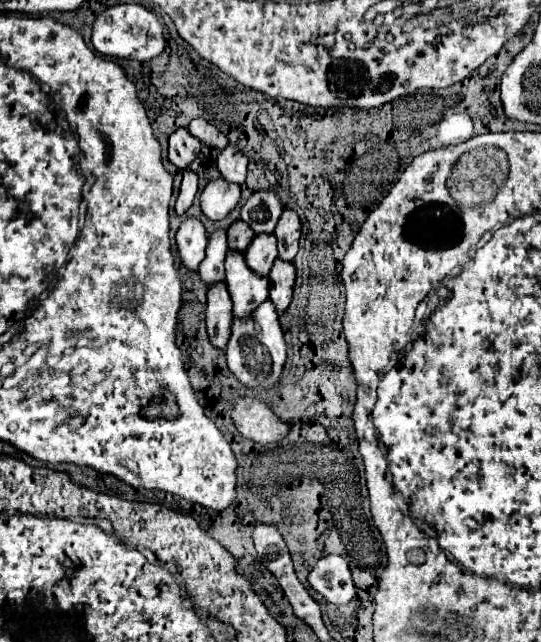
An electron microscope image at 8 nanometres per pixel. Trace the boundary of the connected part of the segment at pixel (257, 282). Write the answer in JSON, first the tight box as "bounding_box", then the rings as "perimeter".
{"bounding_box":[225,250,269,316],"perimeter":[[[229,250],[225,258],[225,282],[233,300],[233,312],[235,316],[247,316],[247,312],[253,312],[255,306],[259,306],[269,296],[269,278],[259,276],[253,272],[243,252]]]}

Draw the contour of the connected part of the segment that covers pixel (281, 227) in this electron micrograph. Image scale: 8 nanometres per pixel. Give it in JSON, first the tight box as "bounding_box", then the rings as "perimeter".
{"bounding_box":[275,208,301,262],"perimeter":[[[285,208],[277,226],[275,226],[275,236],[277,236],[277,246],[279,246],[279,258],[291,262],[297,254],[299,246],[299,236],[301,236],[301,220],[297,212]]]}

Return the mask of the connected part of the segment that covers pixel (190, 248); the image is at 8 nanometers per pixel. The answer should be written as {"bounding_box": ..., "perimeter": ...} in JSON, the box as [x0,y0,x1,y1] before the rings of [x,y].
{"bounding_box":[177,216,207,270],"perimeter":[[[185,216],[179,230],[177,230],[177,248],[183,258],[183,264],[189,270],[199,268],[199,264],[205,256],[205,246],[207,246],[205,226],[197,218]]]}

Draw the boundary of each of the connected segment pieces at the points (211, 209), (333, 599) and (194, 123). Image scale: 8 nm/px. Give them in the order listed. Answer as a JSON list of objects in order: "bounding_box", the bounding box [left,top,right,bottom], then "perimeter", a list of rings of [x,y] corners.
[{"bounding_box":[201,178,239,222],"perimeter":[[[225,178],[211,180],[201,192],[201,210],[203,214],[219,222],[223,220],[239,202],[239,184],[227,182]]]},{"bounding_box":[309,556,355,604],"perimeter":[[[343,556],[321,558],[309,574],[309,584],[331,604],[347,604],[355,596],[355,584],[349,564]]]},{"bounding_box":[189,118,227,150],"perimeter":[[[195,118],[189,122],[189,132],[199,138],[201,142],[207,142],[209,146],[213,146],[215,150],[223,150],[227,146],[227,136],[213,124],[209,124],[207,120],[203,118]]]}]

